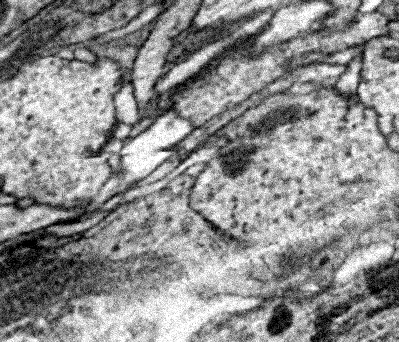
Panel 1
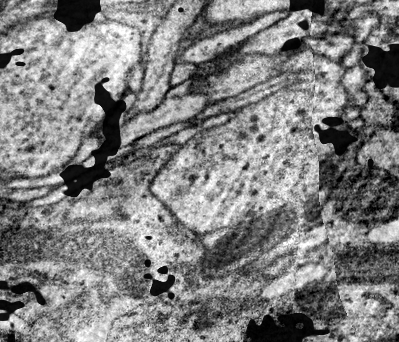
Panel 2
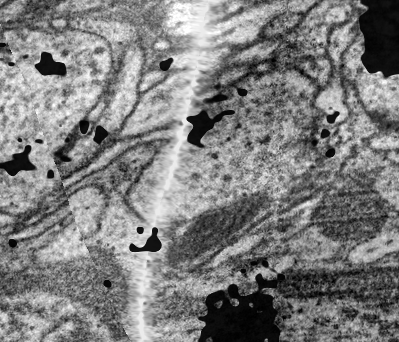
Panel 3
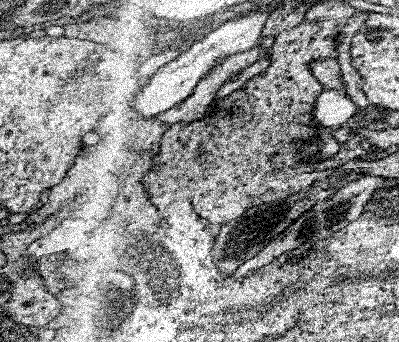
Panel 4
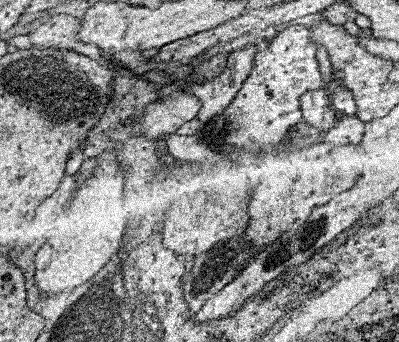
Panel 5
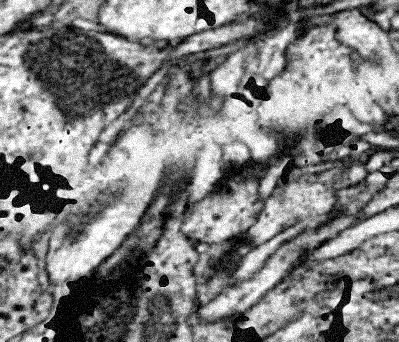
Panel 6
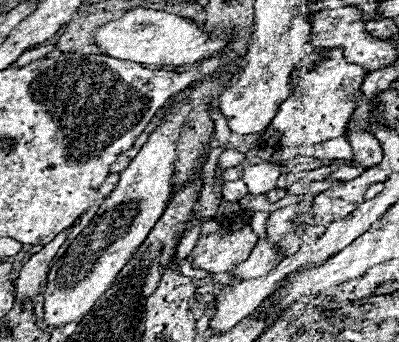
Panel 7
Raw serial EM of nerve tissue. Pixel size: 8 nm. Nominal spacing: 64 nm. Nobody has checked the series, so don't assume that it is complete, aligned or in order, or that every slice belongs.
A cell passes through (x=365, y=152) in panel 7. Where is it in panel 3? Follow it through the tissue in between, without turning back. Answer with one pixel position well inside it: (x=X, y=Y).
(x=321, y=71)

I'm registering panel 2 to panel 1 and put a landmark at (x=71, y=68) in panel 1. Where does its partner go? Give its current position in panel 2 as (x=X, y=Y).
(x=87, y=31)

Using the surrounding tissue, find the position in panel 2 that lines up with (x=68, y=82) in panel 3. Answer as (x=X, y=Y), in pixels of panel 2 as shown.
(x=99, y=72)

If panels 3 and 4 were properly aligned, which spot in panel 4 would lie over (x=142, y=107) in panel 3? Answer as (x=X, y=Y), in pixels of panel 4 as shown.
(x=147, y=89)

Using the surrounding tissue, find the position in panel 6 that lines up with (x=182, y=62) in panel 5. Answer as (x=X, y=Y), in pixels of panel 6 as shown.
(x=212, y=50)

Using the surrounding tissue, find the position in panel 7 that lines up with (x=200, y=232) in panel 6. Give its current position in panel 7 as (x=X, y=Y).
(x=200, y=262)

